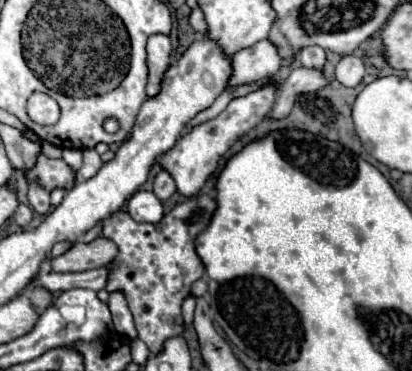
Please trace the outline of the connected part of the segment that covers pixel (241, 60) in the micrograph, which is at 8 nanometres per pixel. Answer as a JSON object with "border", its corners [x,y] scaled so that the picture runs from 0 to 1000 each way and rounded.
{"border":[[[633,108],[609,129],[580,135],[561,156],[561,205],[551,237],[575,237],[585,226],[614,226],[648,205],[667,205],[682,183],[682,156],[672,129],[653,108]]]}

